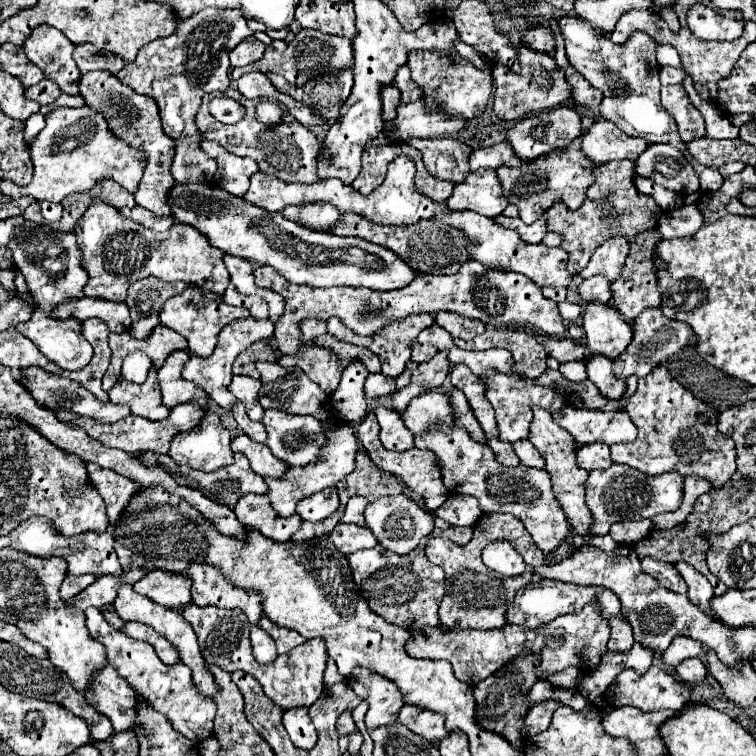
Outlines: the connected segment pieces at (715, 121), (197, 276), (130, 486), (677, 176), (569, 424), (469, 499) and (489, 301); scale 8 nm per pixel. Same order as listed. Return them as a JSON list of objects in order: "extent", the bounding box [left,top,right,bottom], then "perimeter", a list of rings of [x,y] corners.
[{"extent":[683,76,739,138],"perimeter":[[[687,76],[685,80],[683,80],[683,86],[685,86],[685,90],[687,90],[687,94],[689,94],[689,100],[693,102],[693,106],[701,112],[701,116],[705,118],[705,126],[707,126],[707,138],[737,138],[739,136],[739,128],[735,128],[731,122],[729,122],[729,118],[727,118],[727,114],[721,110],[721,108],[715,108],[711,102],[707,102],[707,100],[703,100],[699,94],[697,94],[697,90],[693,88],[693,82],[691,82],[691,78]]]},{"extent":[77,200,229,302],"perimeter":[[[93,200],[87,212],[81,216],[77,228],[77,244],[83,252],[89,280],[83,288],[85,296],[103,298],[111,302],[123,302],[127,288],[151,274],[161,276],[165,282],[181,280],[185,284],[223,294],[229,284],[229,272],[223,264],[223,252],[213,248],[201,232],[187,224],[175,224],[167,232],[153,232],[131,218],[121,218],[119,210],[105,200]]]},{"extent":[87,464,139,526],"perimeter":[[[87,464],[87,470],[89,470],[91,484],[97,488],[97,492],[103,496],[103,500],[107,504],[107,516],[109,516],[109,522],[111,522],[109,526],[115,526],[121,512],[129,504],[131,496],[139,488],[133,480],[129,480],[125,476],[119,476],[113,470],[101,468],[97,464]]]},{"extent":[635,144,699,196],"perimeter":[[[651,144],[635,162],[635,172],[685,196],[699,190],[697,172],[671,144]]]},{"extent":[553,406,637,444],"perimeter":[[[563,406],[553,414],[553,420],[565,428],[579,444],[619,444],[631,442],[637,436],[635,424],[627,412],[601,412],[601,410],[577,410]]]},{"extent":[431,496,481,526],"perimeter":[[[449,496],[441,508],[431,512],[451,526],[475,526],[481,518],[481,508],[473,496]]]},{"extent":[255,260,565,354],"perimeter":[[[469,260],[467,264],[461,266],[459,274],[453,274],[453,276],[445,276],[445,274],[441,274],[441,276],[439,274],[417,274],[411,284],[407,284],[405,288],[399,288],[399,290],[391,290],[391,292],[377,292],[377,290],[369,290],[369,288],[347,288],[347,286],[345,288],[309,288],[309,286],[289,284],[289,280],[285,280],[275,268],[269,268],[269,266],[261,266],[261,268],[255,270],[255,284],[259,288],[275,290],[285,300],[285,312],[274,324],[274,337],[277,340],[279,350],[283,354],[295,354],[295,352],[299,352],[299,344],[301,344],[299,324],[303,320],[307,320],[307,318],[329,320],[331,316],[339,316],[343,320],[343,324],[347,324],[347,328],[351,328],[355,334],[361,334],[361,336],[377,332],[389,320],[401,320],[405,316],[421,314],[421,312],[429,312],[431,316],[435,316],[439,310],[451,310],[451,312],[457,312],[461,316],[481,320],[483,324],[513,326],[513,324],[519,322],[519,326],[523,330],[527,330],[527,332],[539,332],[543,336],[565,336],[565,326],[563,326],[561,316],[559,316],[557,302],[547,300],[541,294],[541,288],[537,284],[533,284],[529,278],[525,278],[521,274],[497,272],[497,268],[485,268],[477,260]]]}]

